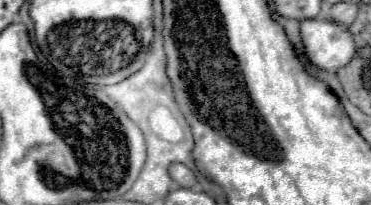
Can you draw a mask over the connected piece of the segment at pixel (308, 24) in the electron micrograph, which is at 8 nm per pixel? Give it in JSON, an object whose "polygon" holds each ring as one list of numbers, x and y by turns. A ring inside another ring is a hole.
{"polygon":[[325,17,301,21,301,37,305,53,313,65,337,71,345,67,355,55,355,43,345,25]]}

